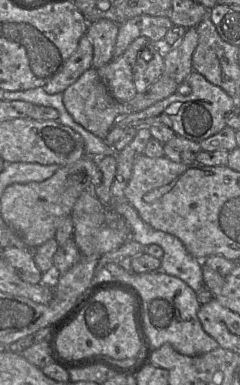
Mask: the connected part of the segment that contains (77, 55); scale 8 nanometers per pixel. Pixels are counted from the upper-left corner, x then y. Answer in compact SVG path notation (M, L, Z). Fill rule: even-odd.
M84 34L74 53L65 62L61 71L56 74L43 89L48 94L62 93L73 84L86 70L92 67L93 48L89 37Z

